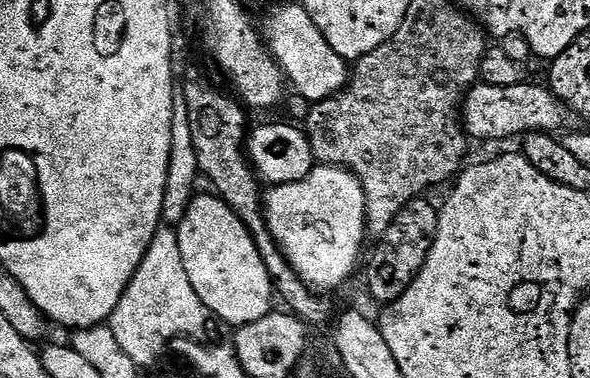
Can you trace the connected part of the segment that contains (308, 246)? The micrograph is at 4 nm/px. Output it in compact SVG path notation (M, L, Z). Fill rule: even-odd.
M317 166L306 178L302 178L302 182L269 187L263 197L263 215L267 217L275 241L309 288L336 288L351 278L360 260L360 247L366 237L364 187L353 172L339 166Z

